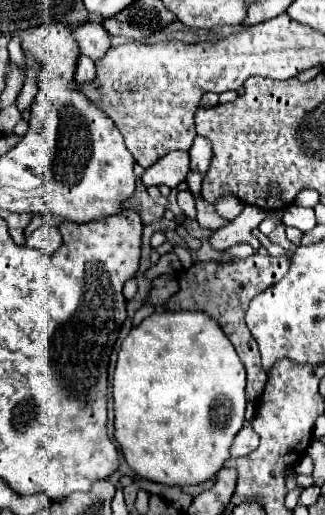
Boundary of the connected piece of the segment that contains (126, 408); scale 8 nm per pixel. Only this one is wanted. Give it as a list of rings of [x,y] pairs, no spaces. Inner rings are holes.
[[[161,312],[161,314],[151,314],[149,318],[145,318],[137,328],[133,328],[129,332],[129,336],[123,340],[121,350],[119,350],[119,358],[117,358],[117,368],[115,368],[115,376],[113,376],[113,400],[115,400],[115,440],[121,446],[121,452],[125,456],[125,462],[145,480],[157,482],[157,484],[165,484],[165,486],[197,486],[203,484],[211,478],[217,476],[217,472],[225,466],[225,462],[231,458],[229,448],[233,444],[233,438],[237,436],[237,432],[243,426],[243,412],[245,412],[245,368],[233,348],[233,344],[229,342],[229,338],[221,332],[221,326],[205,316],[205,314],[197,314],[197,312]]]

